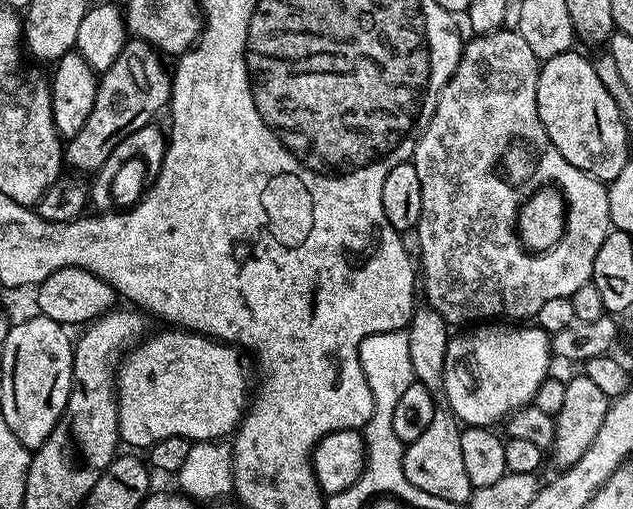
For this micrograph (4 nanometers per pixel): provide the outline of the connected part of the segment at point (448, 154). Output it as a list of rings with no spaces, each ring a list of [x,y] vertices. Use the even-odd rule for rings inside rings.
[[[499,29],[497,31],[490,32],[489,35],[479,35],[477,37],[471,38],[471,43],[469,40],[469,42],[467,42],[465,46],[463,46],[462,60],[460,60],[460,62],[458,63],[456,73],[454,74],[454,76],[451,77],[450,80],[448,80],[445,89],[442,90],[442,93],[438,98],[438,104],[436,105],[436,113],[434,114],[432,121],[428,125],[428,129],[419,134],[418,144],[416,144],[416,146],[414,147],[414,157],[412,162],[414,168],[416,169],[416,177],[420,177],[420,197],[422,198],[422,217],[418,222],[416,228],[416,236],[418,235],[418,247],[420,250],[422,250],[422,263],[420,259],[420,283],[421,286],[422,283],[424,286],[426,286],[425,302],[429,304],[429,306],[433,307],[436,313],[440,313],[440,317],[448,325],[454,325],[454,323],[474,323],[470,325],[478,325],[481,324],[483,321],[502,321],[498,319],[514,319],[510,321],[530,321],[538,316],[541,307],[544,306],[546,302],[556,301],[556,297],[573,299],[575,293],[577,293],[578,291],[583,291],[584,288],[591,286],[592,280],[594,278],[594,266],[596,265],[596,257],[601,253],[604,241],[606,240],[606,238],[609,237],[612,230],[610,225],[610,213],[608,211],[608,197],[610,196],[610,193],[607,184],[603,183],[600,179],[594,178],[594,176],[591,175],[589,171],[581,171],[580,169],[576,169],[576,165],[572,165],[568,161],[564,161],[564,157],[560,157],[560,153],[556,149],[556,145],[552,145],[552,141],[548,137],[548,133],[546,132],[546,130],[544,129],[544,125],[540,121],[540,113],[536,109],[536,87],[538,85],[538,69],[540,66],[540,60],[533,55],[532,50],[528,47],[527,42],[524,41],[524,37],[518,34],[517,30],[506,30],[507,29]],[[547,185],[553,185],[555,188],[557,188],[562,198],[566,201],[566,228],[564,229],[562,240],[554,247],[548,248],[547,251],[531,253],[529,250],[527,250],[527,248],[523,247],[519,232],[516,230],[520,223],[520,208],[523,206],[523,204],[525,204],[526,200],[534,194],[535,191],[541,191]]]

